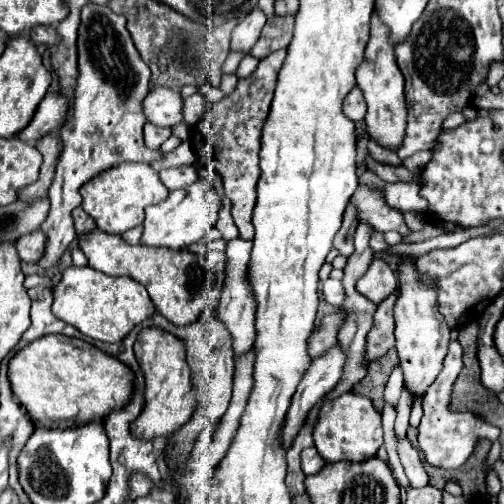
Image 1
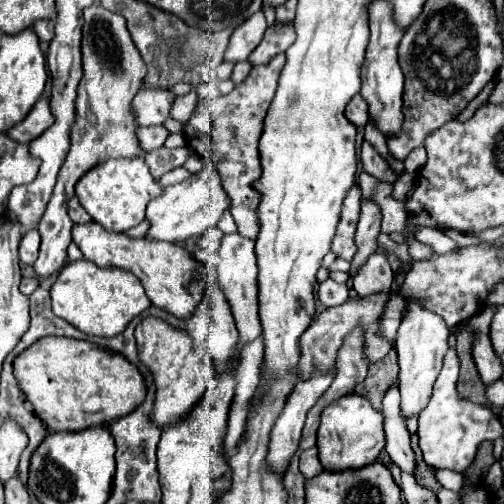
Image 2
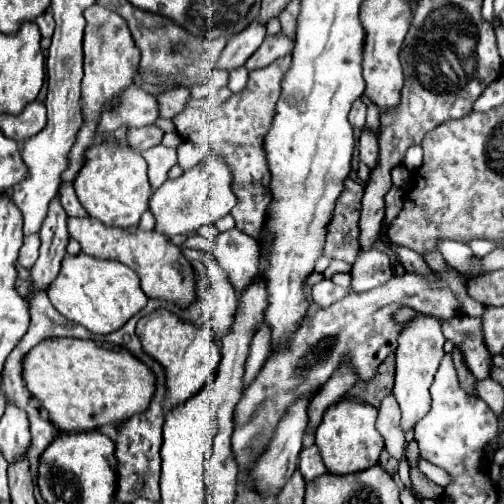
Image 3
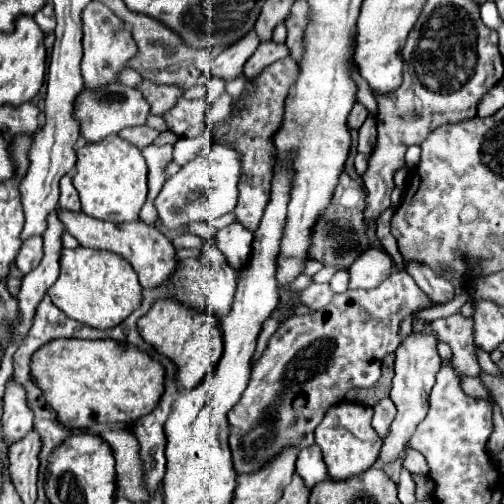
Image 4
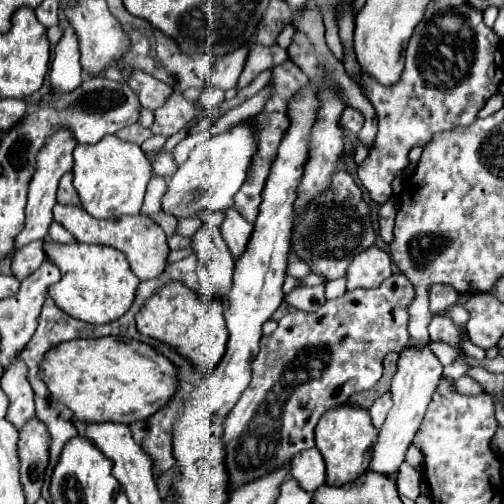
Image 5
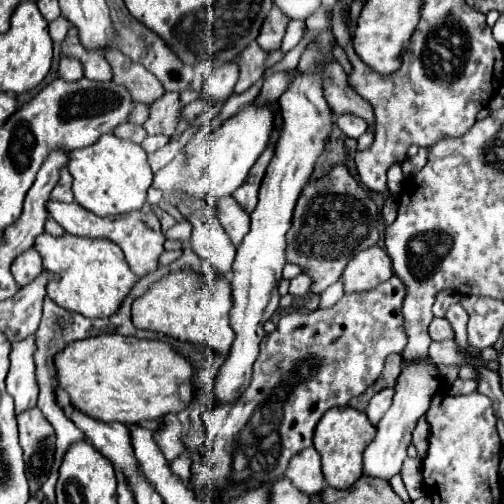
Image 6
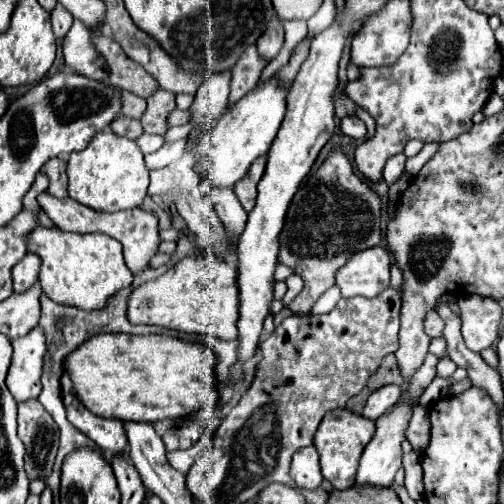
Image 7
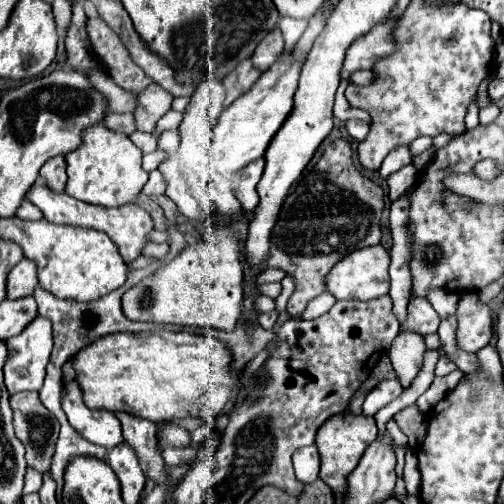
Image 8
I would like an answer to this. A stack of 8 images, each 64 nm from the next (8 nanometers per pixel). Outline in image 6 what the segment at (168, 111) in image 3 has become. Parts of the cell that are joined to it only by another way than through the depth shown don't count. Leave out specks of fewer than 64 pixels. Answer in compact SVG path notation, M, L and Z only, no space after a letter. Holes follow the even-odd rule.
M116 46L106 52L106 60L114 70L114 82L126 86L136 102L152 106L166 92L154 74L150 74L144 66L130 62Z

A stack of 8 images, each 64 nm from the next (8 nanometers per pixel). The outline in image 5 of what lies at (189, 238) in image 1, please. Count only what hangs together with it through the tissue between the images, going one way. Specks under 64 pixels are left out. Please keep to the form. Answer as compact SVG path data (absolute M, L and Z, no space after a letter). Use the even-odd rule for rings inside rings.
M246 122L236 124L224 134L218 134L200 146L194 148L190 158L178 168L178 172L168 182L168 190L162 196L162 212L180 218L194 218L200 212L224 212L232 208L234 194L240 190L246 180L246 170L250 166L250 158L256 152L256 144L252 142L250 128Z

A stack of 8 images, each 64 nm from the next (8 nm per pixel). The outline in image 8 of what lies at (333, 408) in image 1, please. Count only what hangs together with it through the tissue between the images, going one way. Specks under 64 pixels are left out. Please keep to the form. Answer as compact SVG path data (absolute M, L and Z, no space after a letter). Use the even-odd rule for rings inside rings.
M342 412L336 416L330 416L318 430L316 434L316 446L322 458L322 466L320 466L320 478L334 490L334 494L342 494L346 492L346 484L348 484L348 476L352 474L352 470L356 468L358 460L362 458L364 450L368 448L368 444L376 438L378 428L374 418L368 418L364 414L350 414L350 412Z

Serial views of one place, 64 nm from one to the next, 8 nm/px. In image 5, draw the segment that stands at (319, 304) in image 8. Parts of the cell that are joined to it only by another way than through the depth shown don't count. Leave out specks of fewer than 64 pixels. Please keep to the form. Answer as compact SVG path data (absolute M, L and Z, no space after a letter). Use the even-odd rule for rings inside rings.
M336 278L334 282L326 282L326 298L332 300L332 298L338 298L346 292L346 280L344 278Z

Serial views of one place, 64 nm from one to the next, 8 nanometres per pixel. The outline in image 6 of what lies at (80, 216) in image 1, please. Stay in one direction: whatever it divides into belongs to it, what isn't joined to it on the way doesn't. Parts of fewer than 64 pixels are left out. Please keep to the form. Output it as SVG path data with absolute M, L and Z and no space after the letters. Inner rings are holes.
M64 168L64 172L60 172L60 180L58 180L56 188L52 190L52 200L58 200L58 202L74 202L74 194L72 194L70 184L72 184L72 176Z

